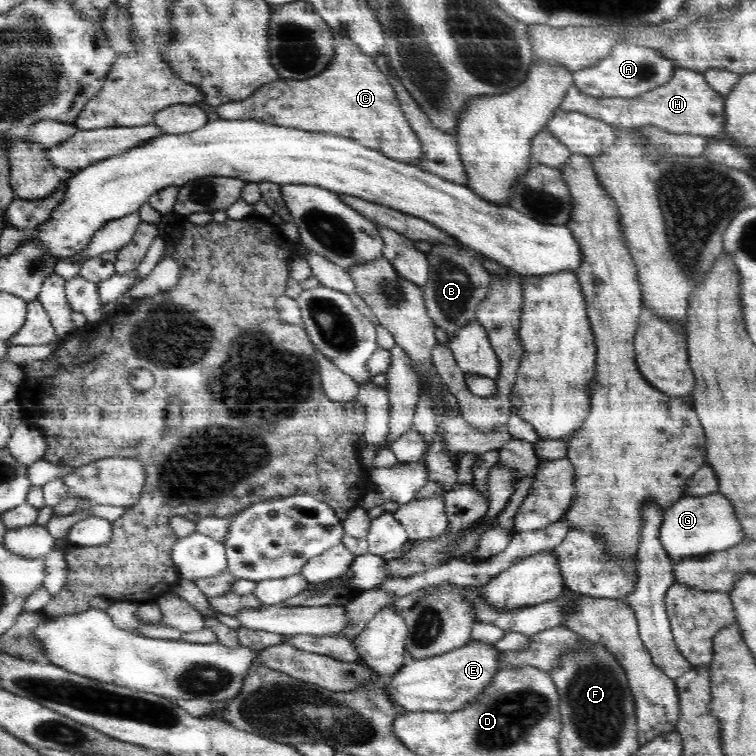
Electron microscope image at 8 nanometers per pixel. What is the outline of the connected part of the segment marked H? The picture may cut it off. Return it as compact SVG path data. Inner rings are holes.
M677 68L672 80L634 98L594 98L570 86L559 108L565 111L576 111L587 114L614 126L626 128L654 125L670 133L693 134L712 137L722 132L726 124L725 96L714 91L706 82L703 72Z

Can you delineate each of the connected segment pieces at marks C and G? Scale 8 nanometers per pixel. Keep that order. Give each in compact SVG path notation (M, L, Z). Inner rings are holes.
M336 35L334 46L333 59L316 76L304 80L278 78L260 87L244 100L221 104L214 110L219 118L224 120L257 120L284 128L340 135L354 140L360 145L367 145L367 148L372 148L383 156L418 167L420 160L424 158L422 143L418 141L416 133L406 120L396 93L394 93L388 77L380 70L379 64L375 63L370 55L362 53L360 47L348 35Z
M719 492L704 496L682 496L665 510L658 537L672 561L672 566L681 558L726 550L747 539L732 503Z

